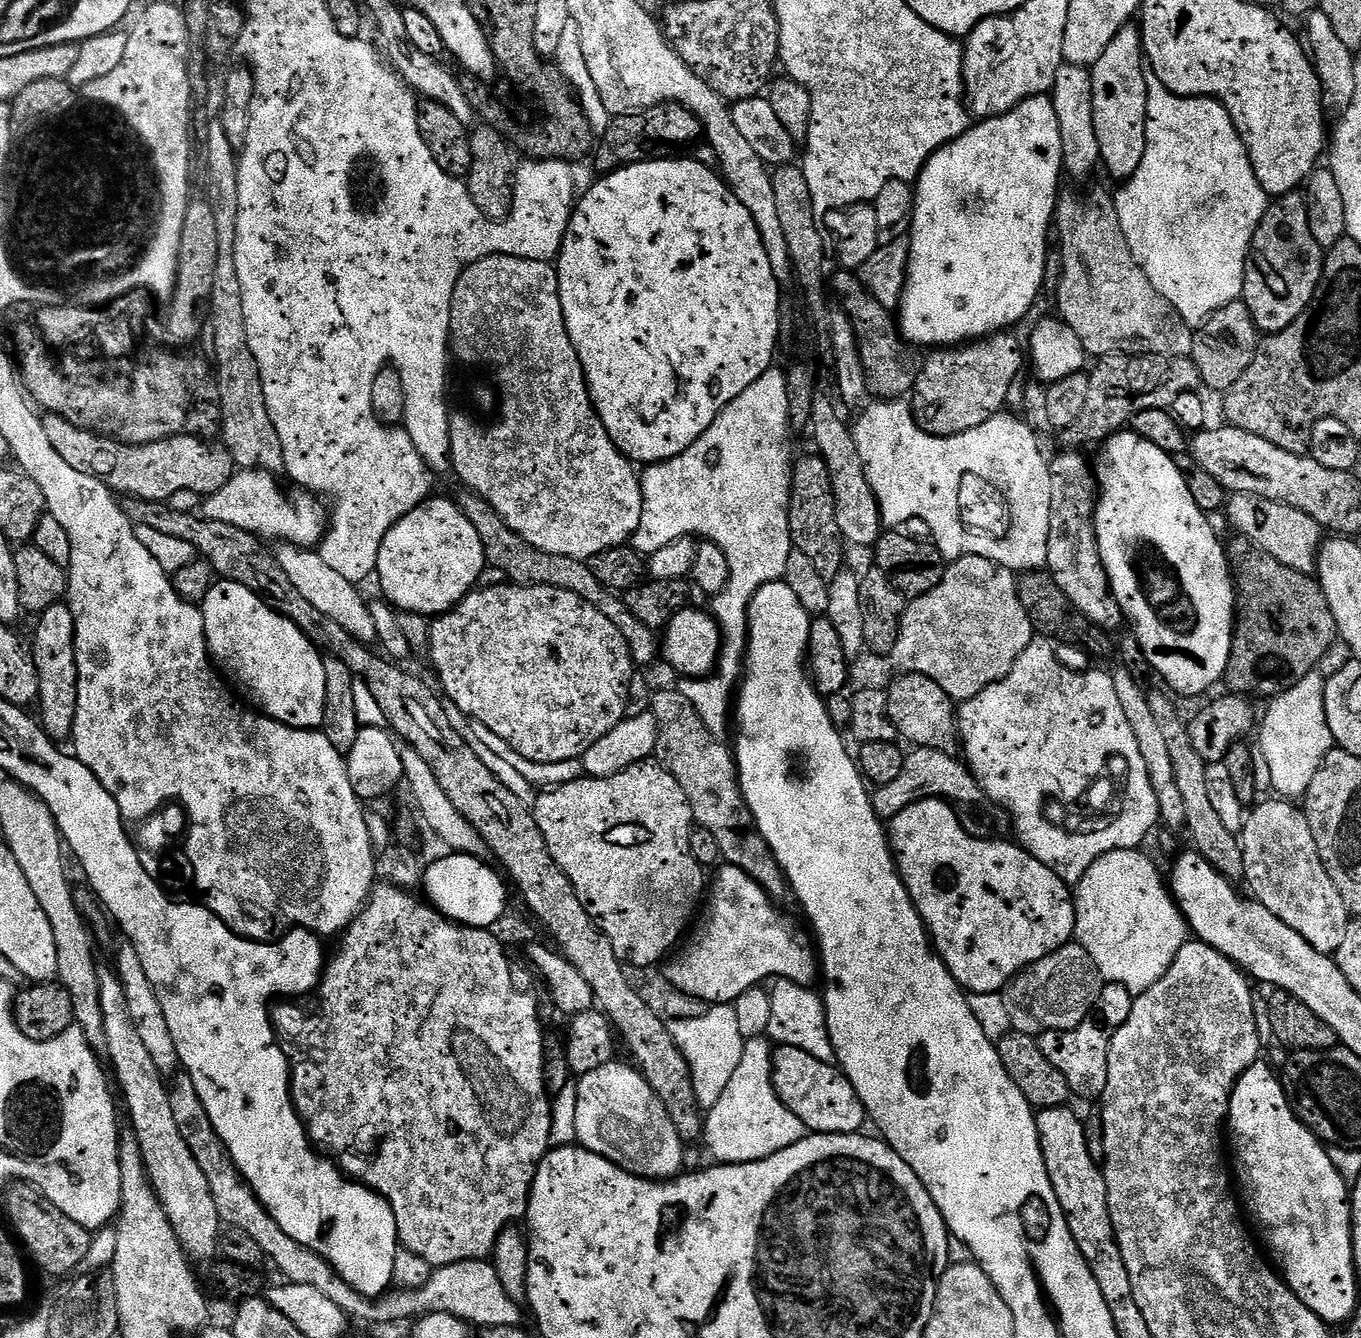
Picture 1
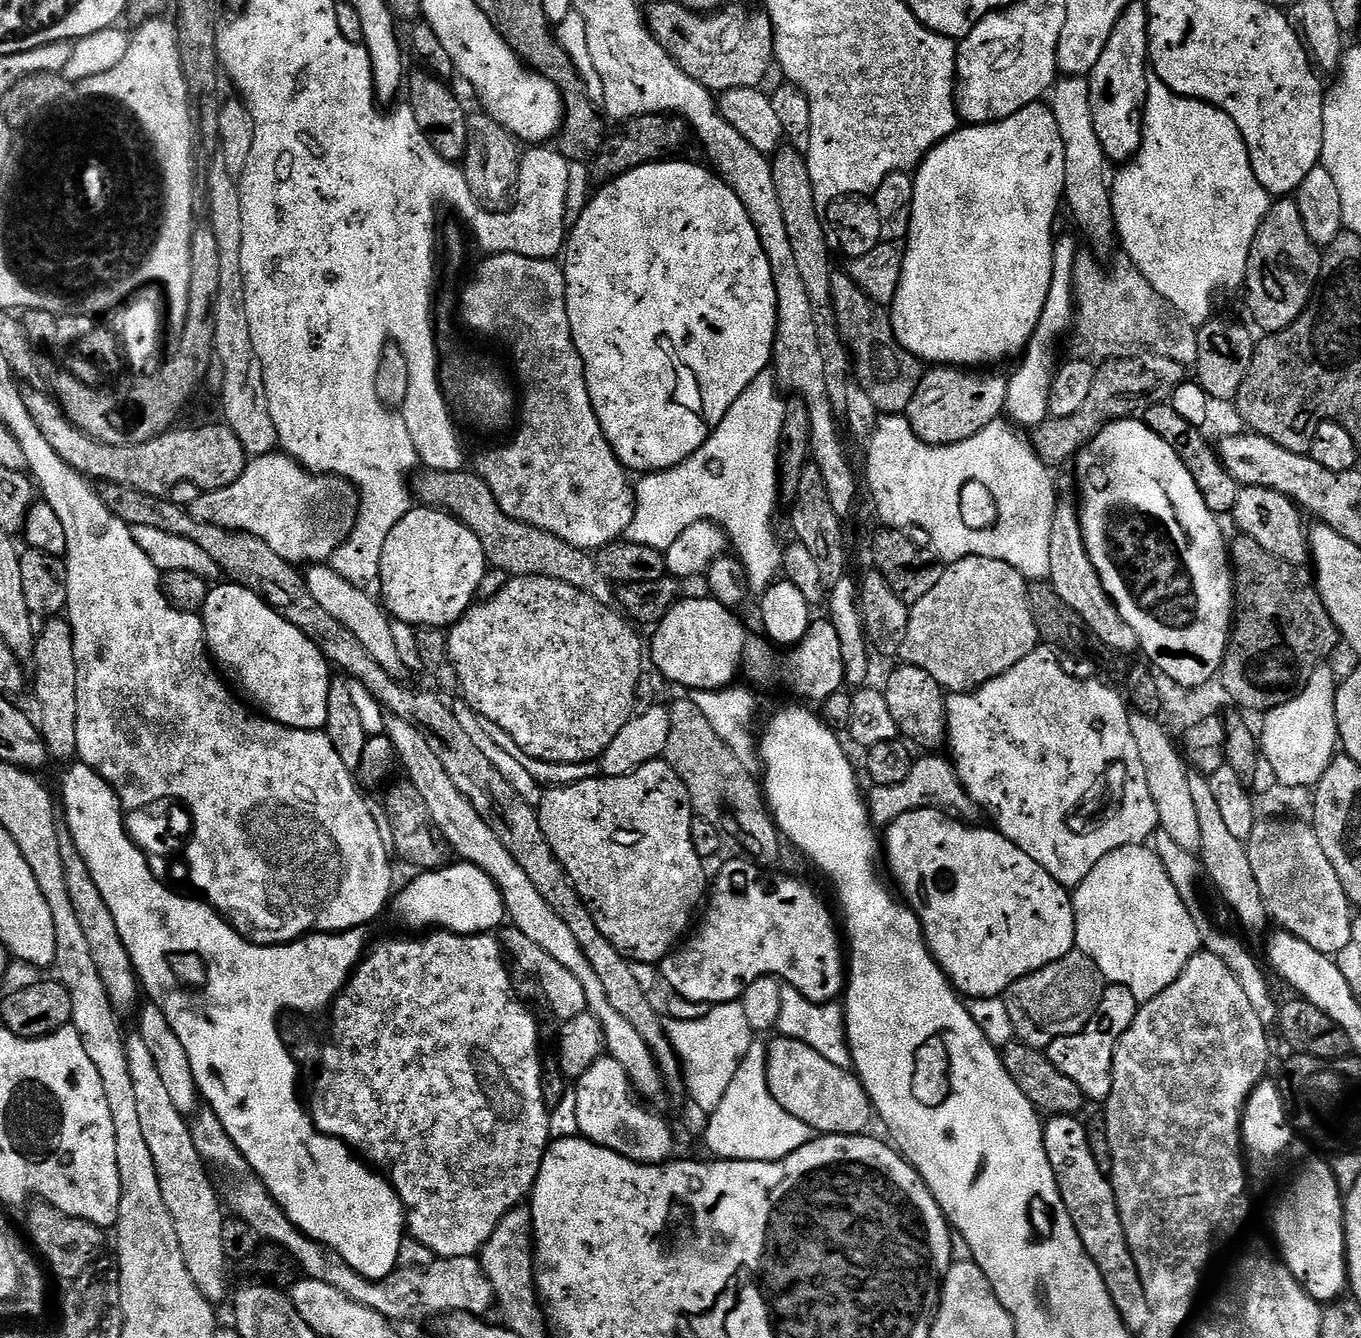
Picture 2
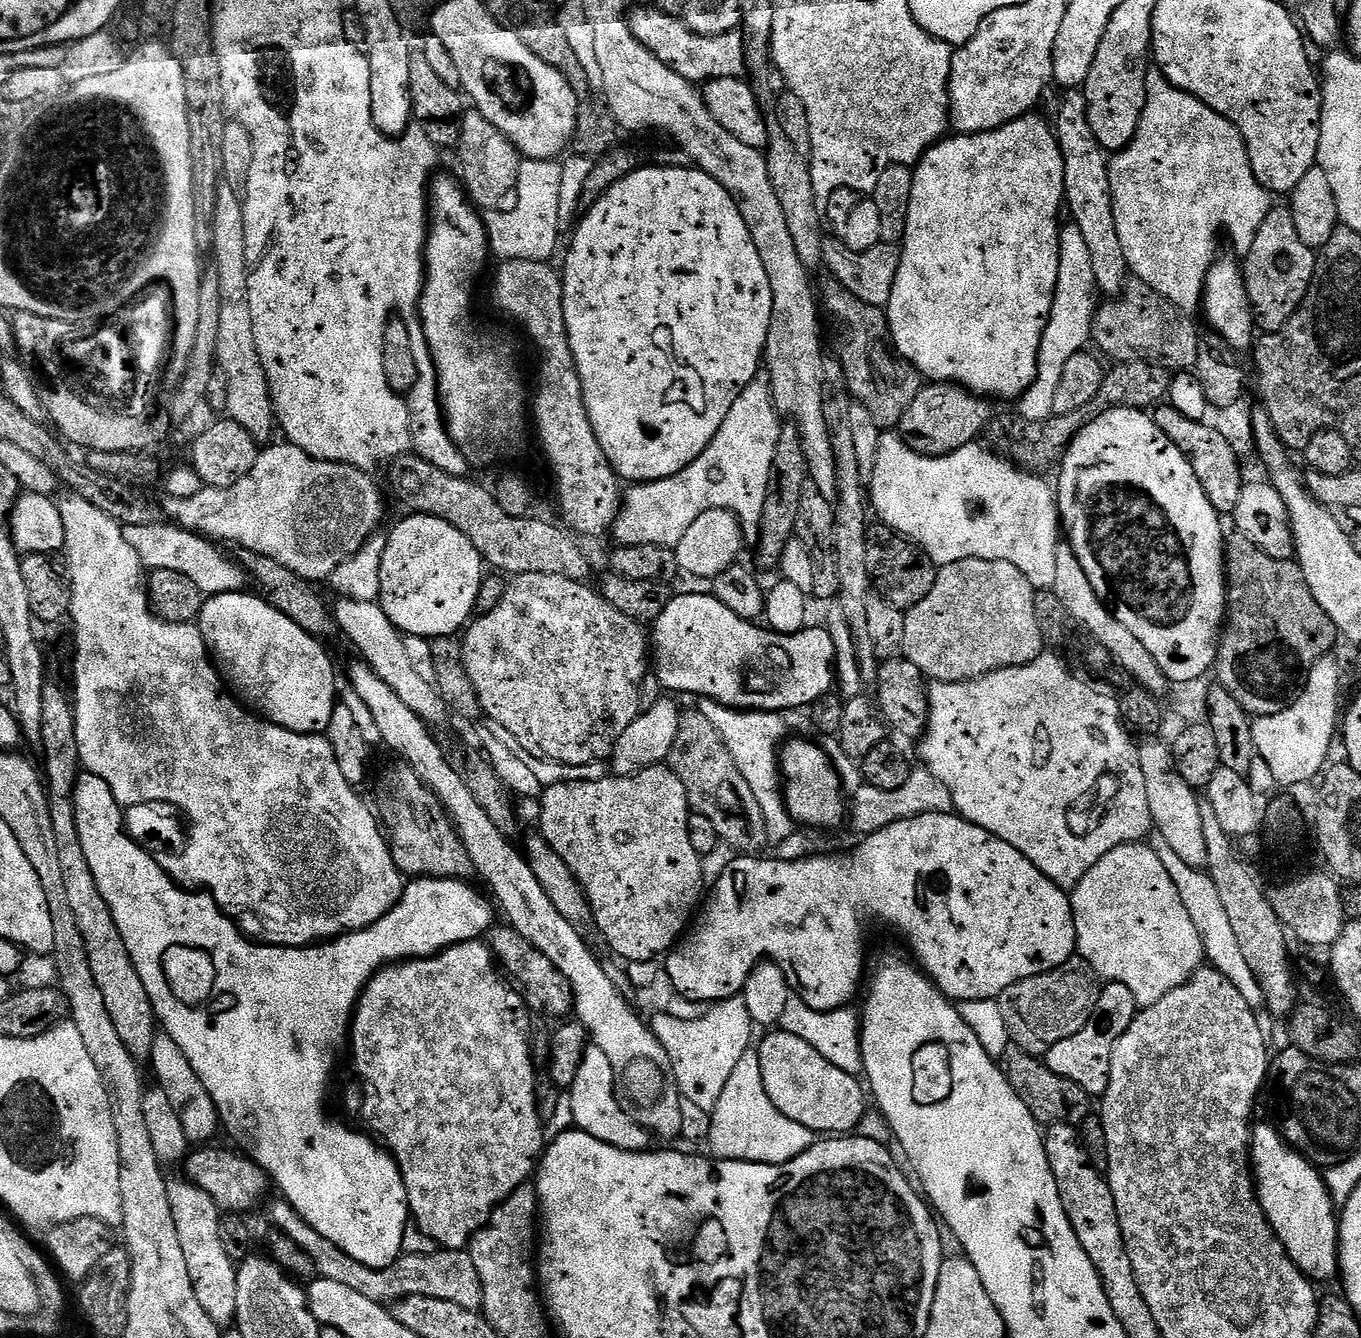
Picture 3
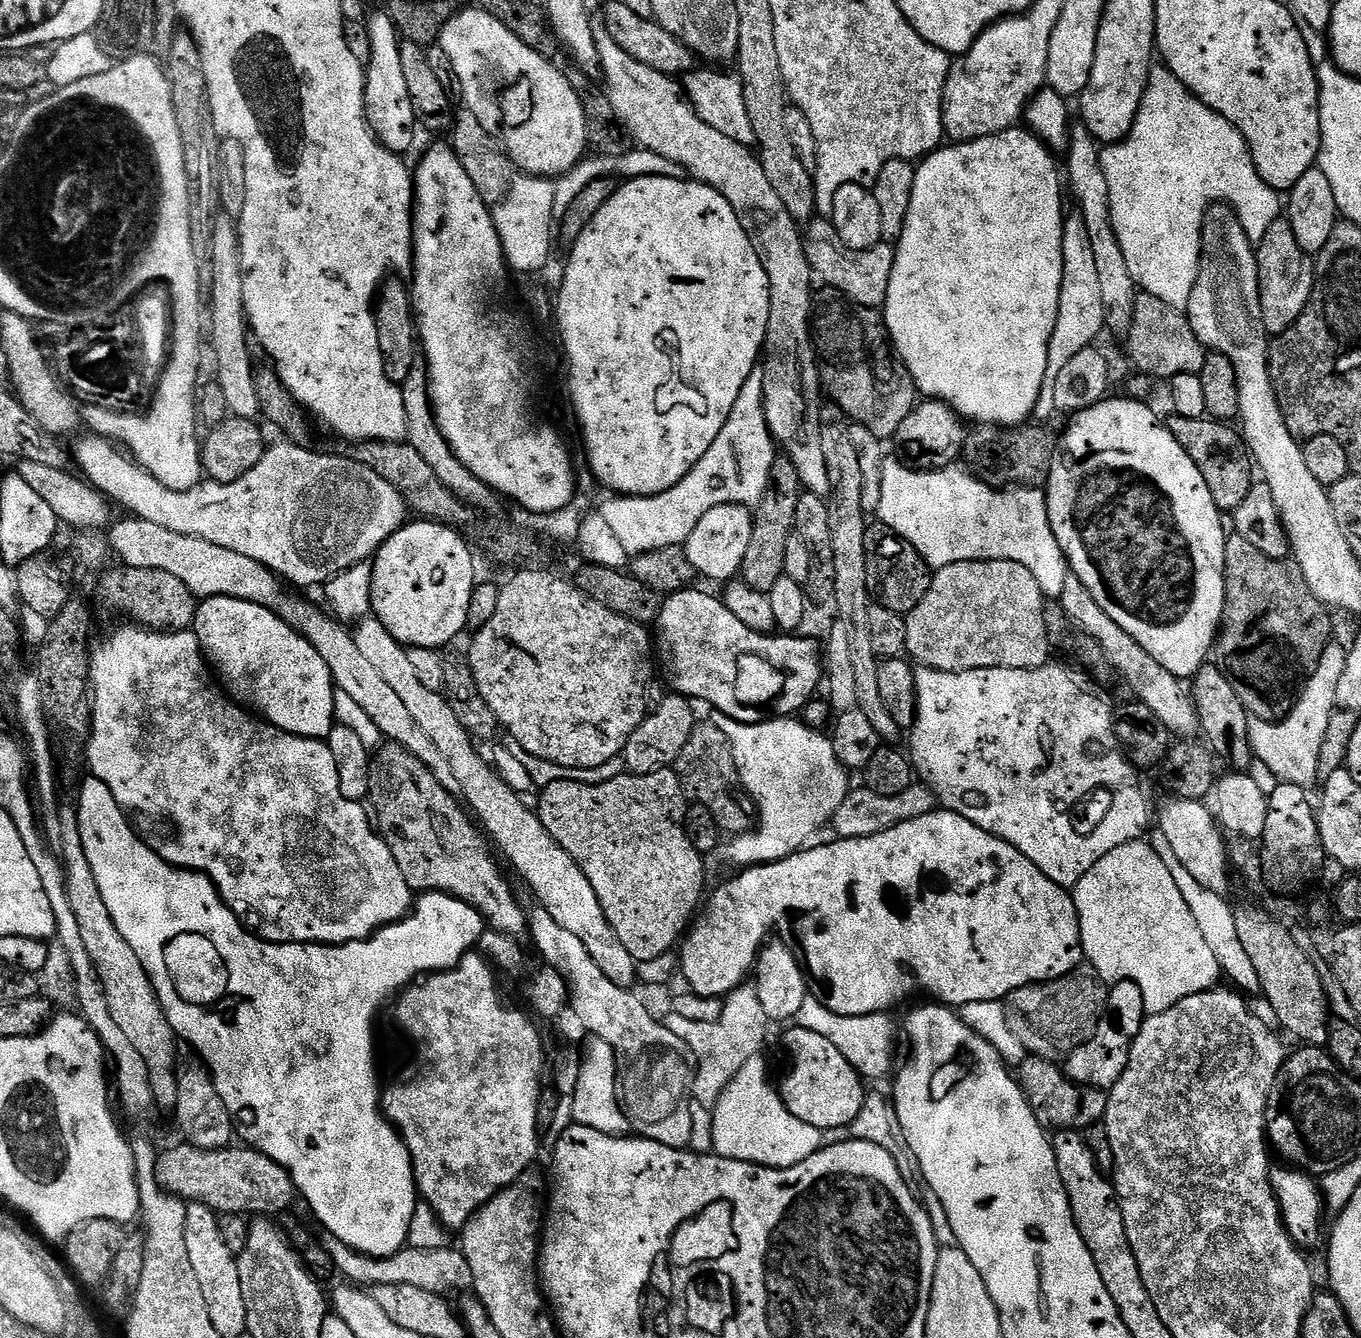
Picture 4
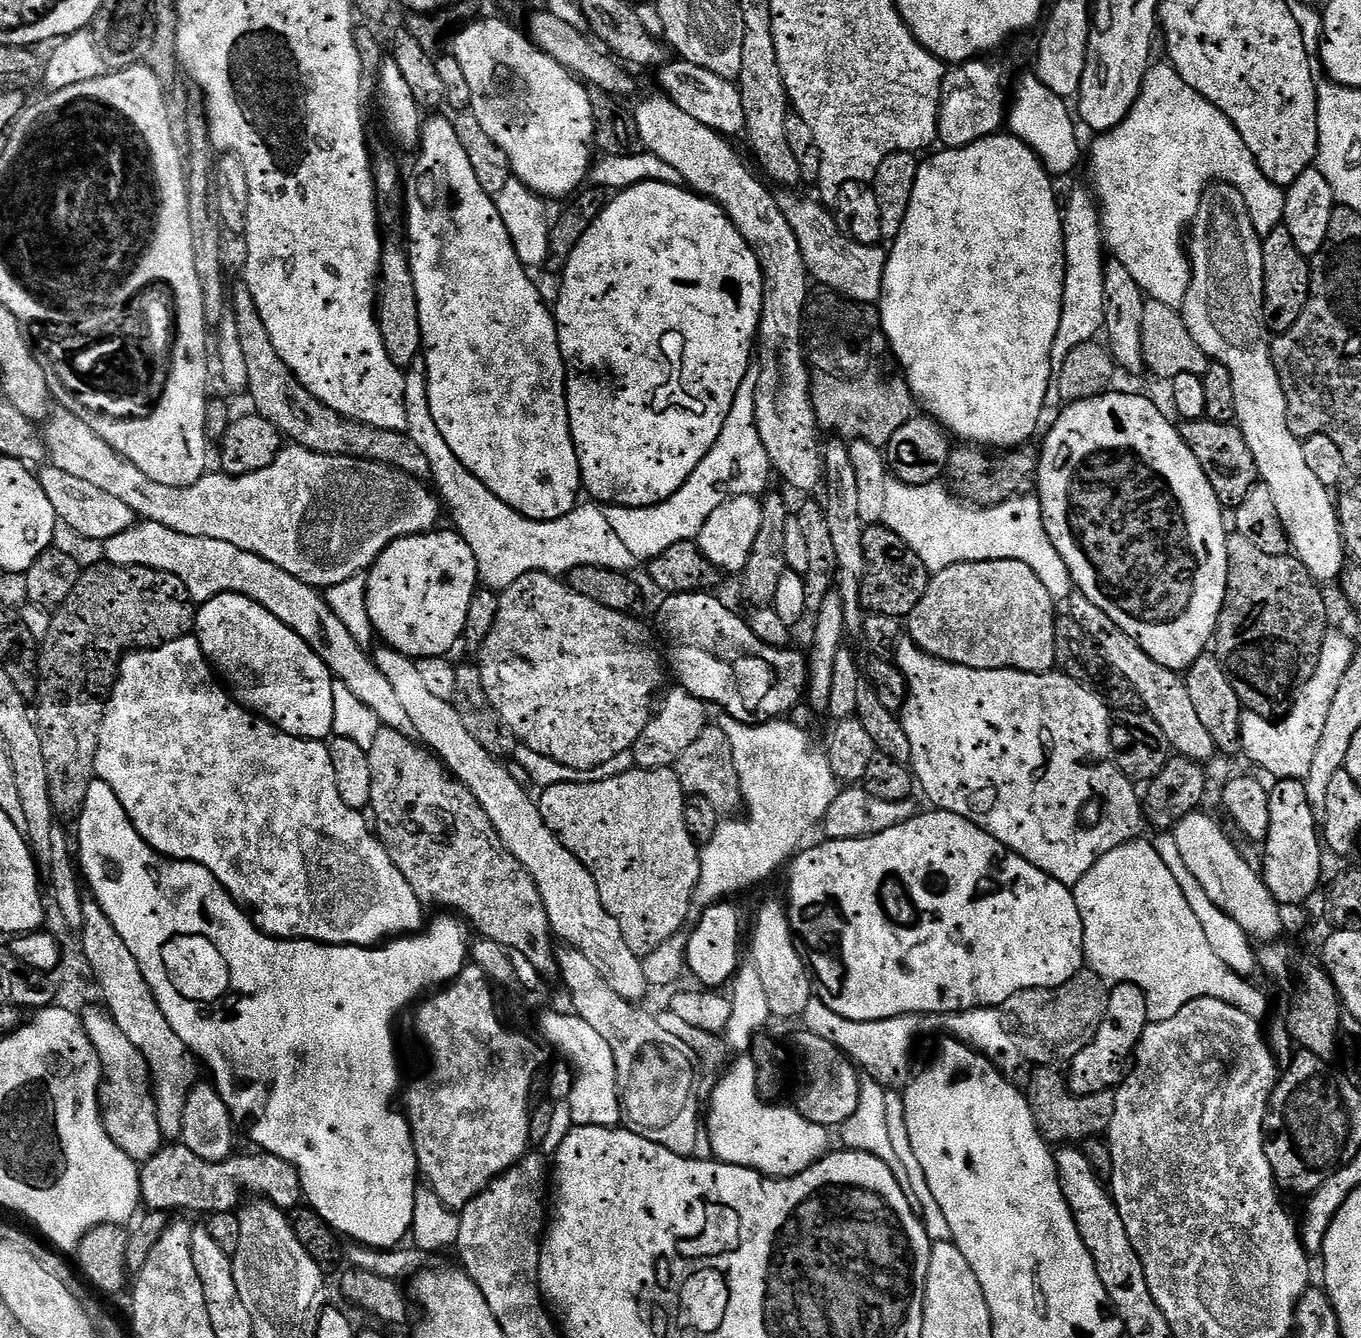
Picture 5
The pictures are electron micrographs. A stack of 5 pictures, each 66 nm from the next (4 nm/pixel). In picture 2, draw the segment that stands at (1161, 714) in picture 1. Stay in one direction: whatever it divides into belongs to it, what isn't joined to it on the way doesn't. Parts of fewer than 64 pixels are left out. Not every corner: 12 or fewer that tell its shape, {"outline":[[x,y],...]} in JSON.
{"outline":[[1189,771],[1206,880],[1244,928],[1269,923],[1245,841]]}

